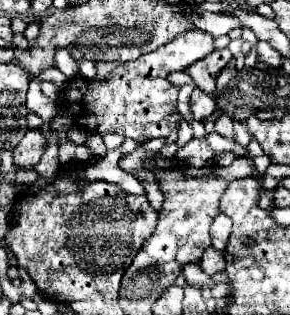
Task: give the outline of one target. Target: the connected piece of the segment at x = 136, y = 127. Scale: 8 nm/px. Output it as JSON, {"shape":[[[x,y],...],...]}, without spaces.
{"shape":[[[189,30],[175,40],[159,46],[155,52],[143,54],[135,62],[97,62],[95,80],[75,76],[61,90],[57,106],[65,106],[73,122],[89,132],[115,132],[119,136],[129,136],[135,142],[145,142],[153,138],[165,138],[177,130],[181,114],[177,112],[177,86],[173,86],[167,76],[171,72],[185,70],[191,62],[205,58],[215,50],[213,36],[201,30]]]}

